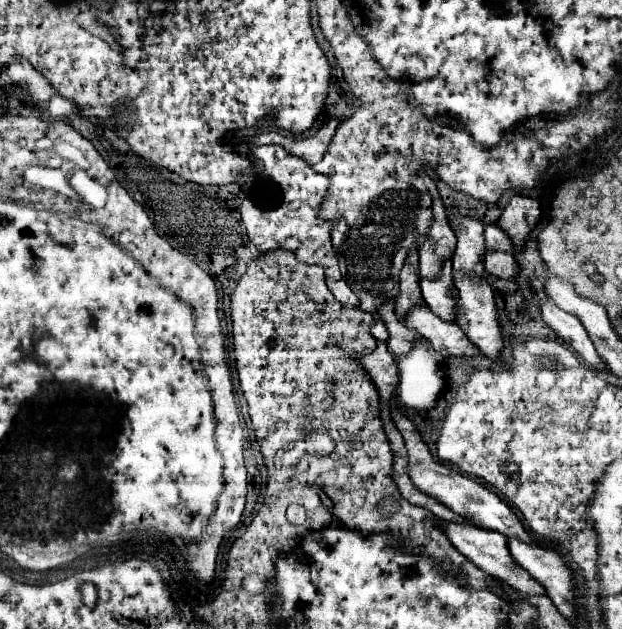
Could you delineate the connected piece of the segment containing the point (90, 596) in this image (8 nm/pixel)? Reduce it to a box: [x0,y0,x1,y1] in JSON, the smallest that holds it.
[80,583,98,610]

